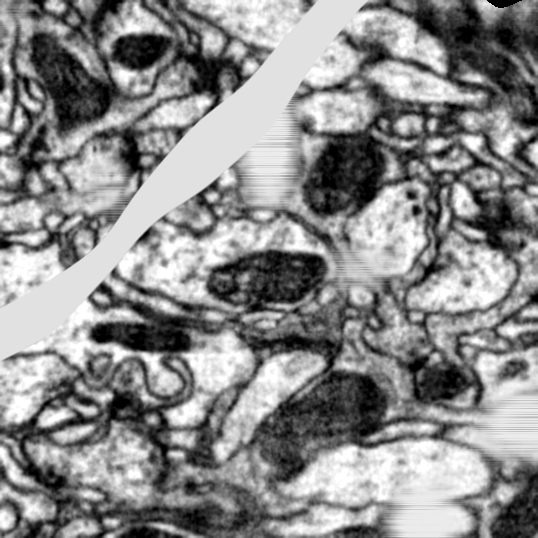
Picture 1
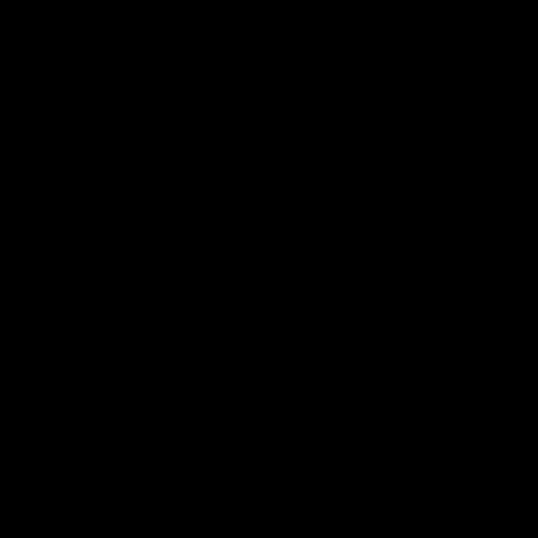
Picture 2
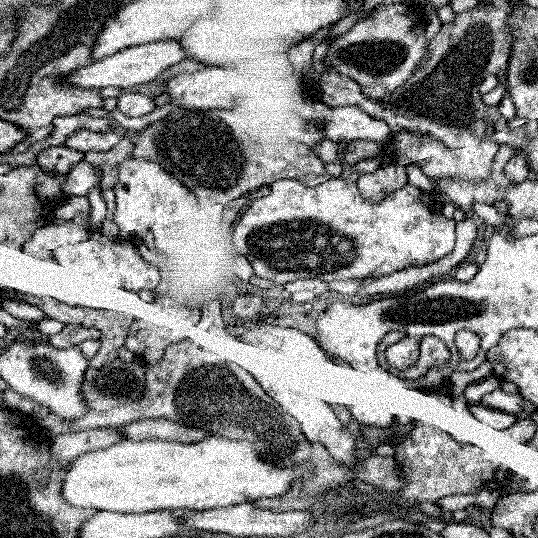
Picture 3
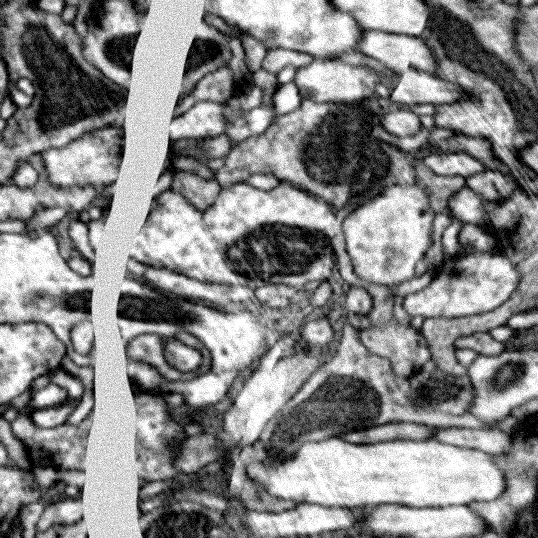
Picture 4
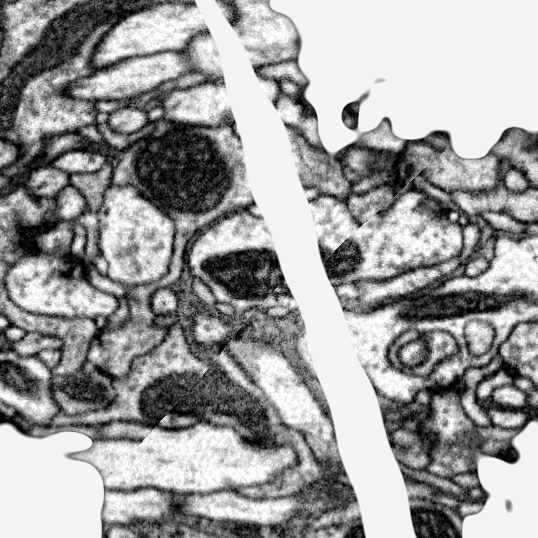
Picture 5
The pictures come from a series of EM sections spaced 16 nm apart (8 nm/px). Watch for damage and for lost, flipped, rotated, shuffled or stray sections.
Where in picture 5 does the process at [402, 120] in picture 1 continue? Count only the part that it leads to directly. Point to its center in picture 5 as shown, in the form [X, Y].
[128, 121]

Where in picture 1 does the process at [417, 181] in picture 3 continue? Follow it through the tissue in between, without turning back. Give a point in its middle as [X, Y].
[130, 186]

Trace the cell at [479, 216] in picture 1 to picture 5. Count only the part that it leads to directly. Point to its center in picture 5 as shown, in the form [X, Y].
[71, 204]

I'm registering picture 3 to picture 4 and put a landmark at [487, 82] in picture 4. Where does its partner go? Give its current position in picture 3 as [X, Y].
[46, 68]

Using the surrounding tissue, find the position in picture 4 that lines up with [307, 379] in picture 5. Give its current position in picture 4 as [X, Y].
[250, 368]

